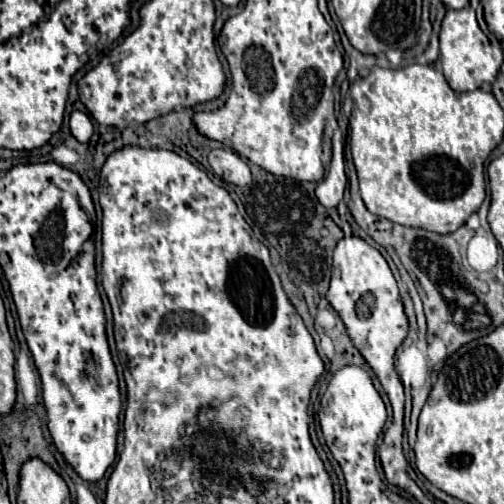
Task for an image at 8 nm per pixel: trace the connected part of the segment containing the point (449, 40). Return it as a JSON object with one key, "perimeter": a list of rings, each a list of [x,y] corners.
{"perimeter":[[[470,1],[465,9],[446,7],[439,33],[439,49],[443,75],[453,91],[473,91],[479,89],[483,83],[493,83],[503,64],[497,62],[487,35],[479,29]]]}

